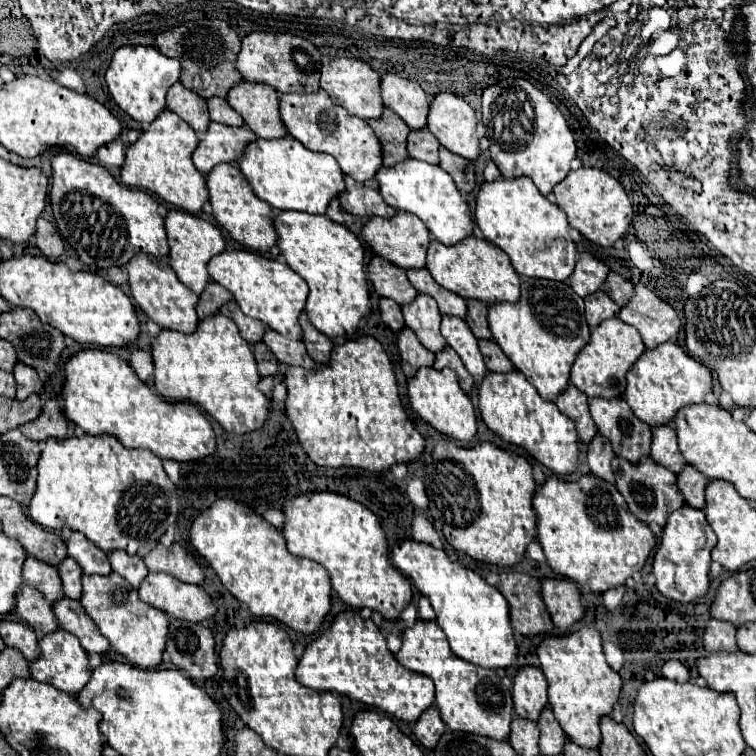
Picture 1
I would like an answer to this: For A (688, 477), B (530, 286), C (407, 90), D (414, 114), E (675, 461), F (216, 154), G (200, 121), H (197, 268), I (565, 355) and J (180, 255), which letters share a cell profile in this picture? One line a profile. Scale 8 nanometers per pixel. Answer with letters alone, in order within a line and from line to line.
A
B I
C D
E
F
G
H J

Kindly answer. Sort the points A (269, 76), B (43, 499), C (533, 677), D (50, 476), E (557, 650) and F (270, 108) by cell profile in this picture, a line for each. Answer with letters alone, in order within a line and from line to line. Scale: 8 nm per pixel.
A
B D
C
E
F

